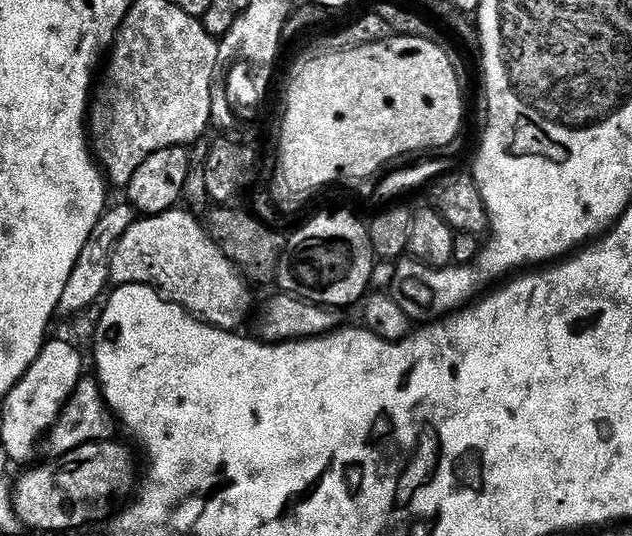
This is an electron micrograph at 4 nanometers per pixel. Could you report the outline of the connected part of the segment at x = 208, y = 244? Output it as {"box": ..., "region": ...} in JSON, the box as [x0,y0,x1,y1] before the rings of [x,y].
{"box":[110,209,252,331],"region":[[[175,209],[159,215],[135,218],[134,224],[114,246],[110,258],[110,282],[114,285],[143,283],[146,287],[153,287],[174,303],[179,303],[191,315],[197,315],[203,323],[221,327],[223,331],[241,328],[238,326],[252,315],[251,284],[244,281],[241,270],[235,267],[233,261],[215,245],[214,239],[200,222],[199,216],[186,209]]]}

